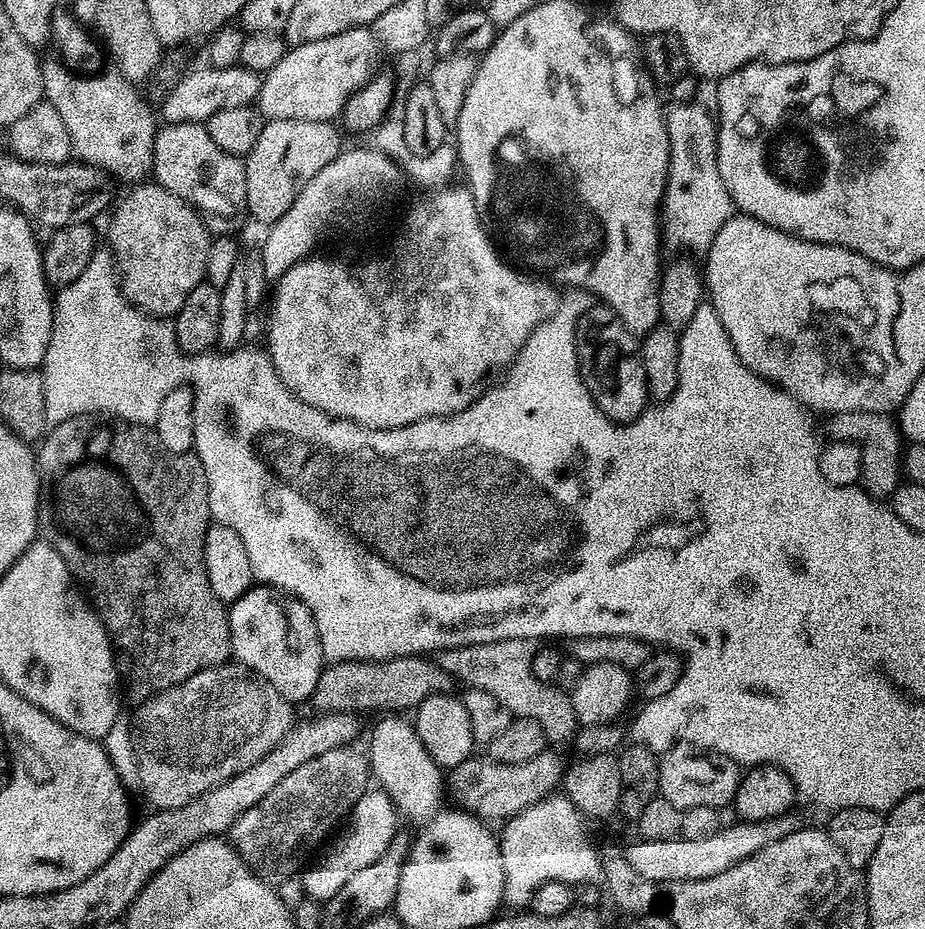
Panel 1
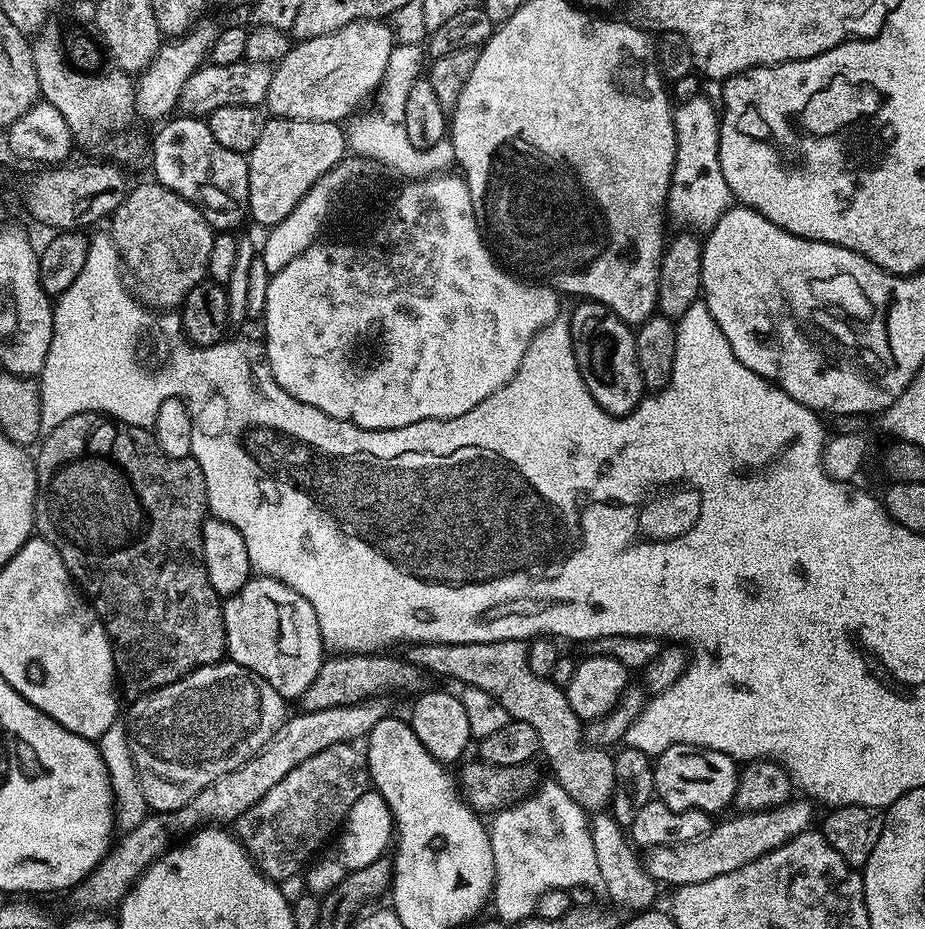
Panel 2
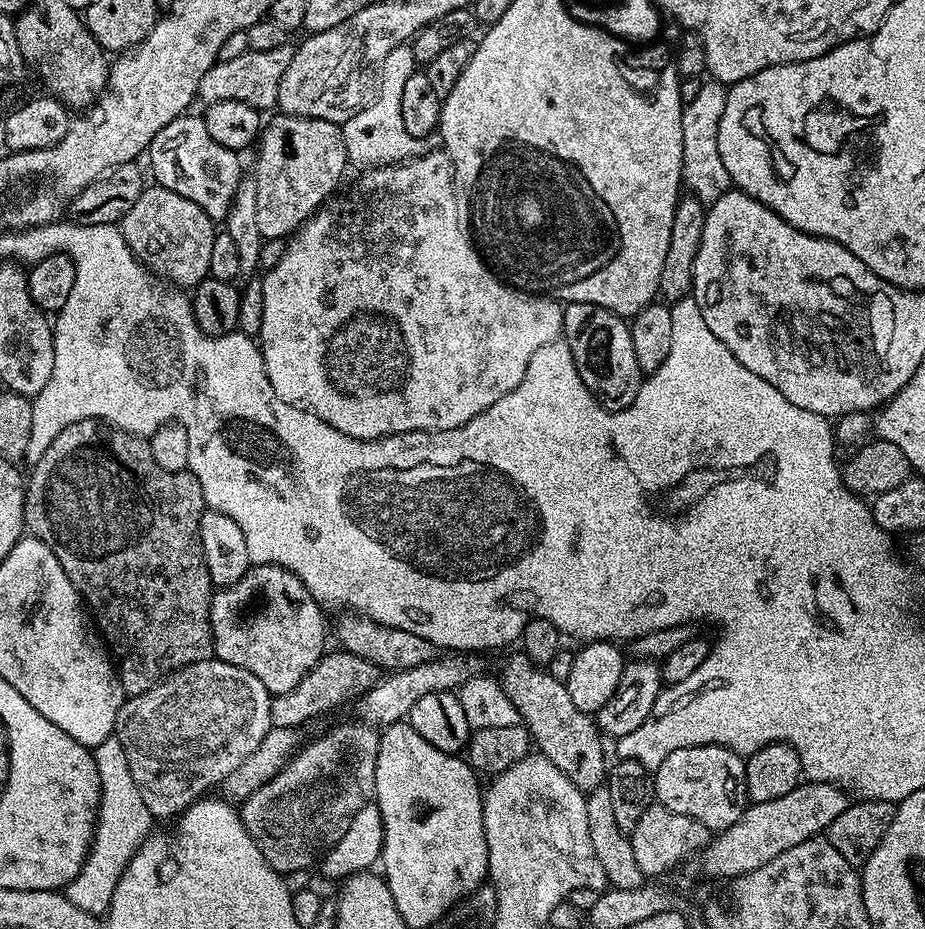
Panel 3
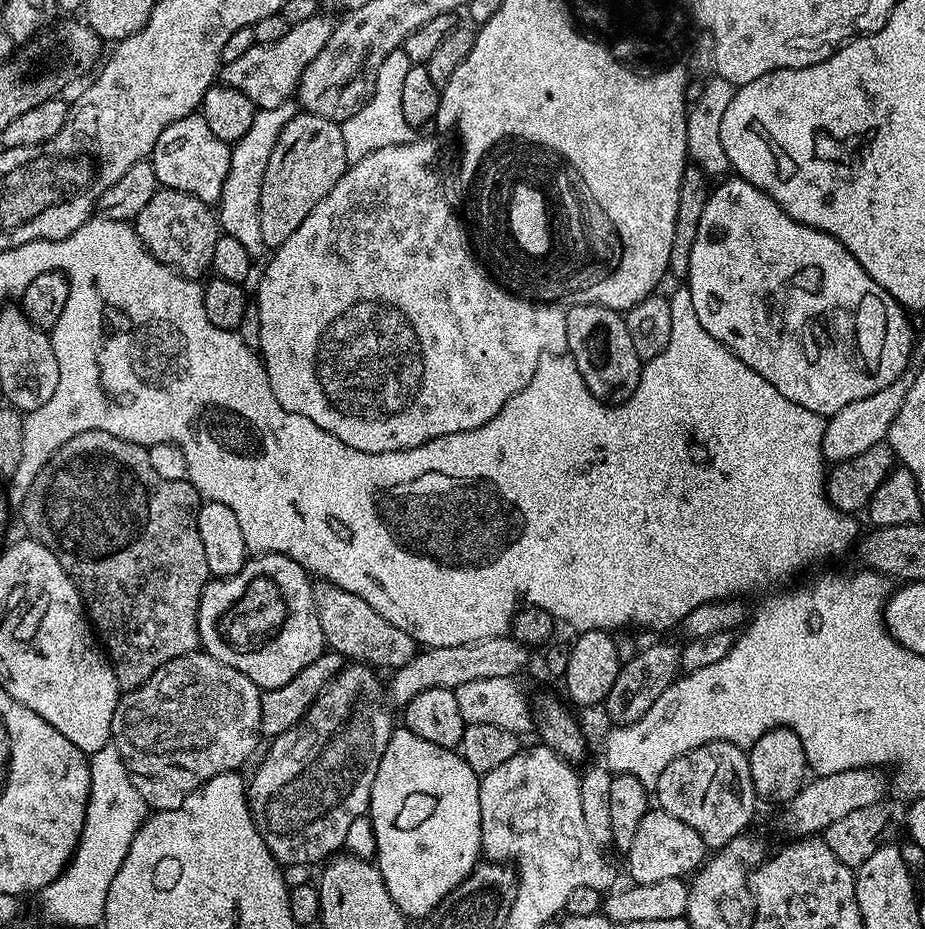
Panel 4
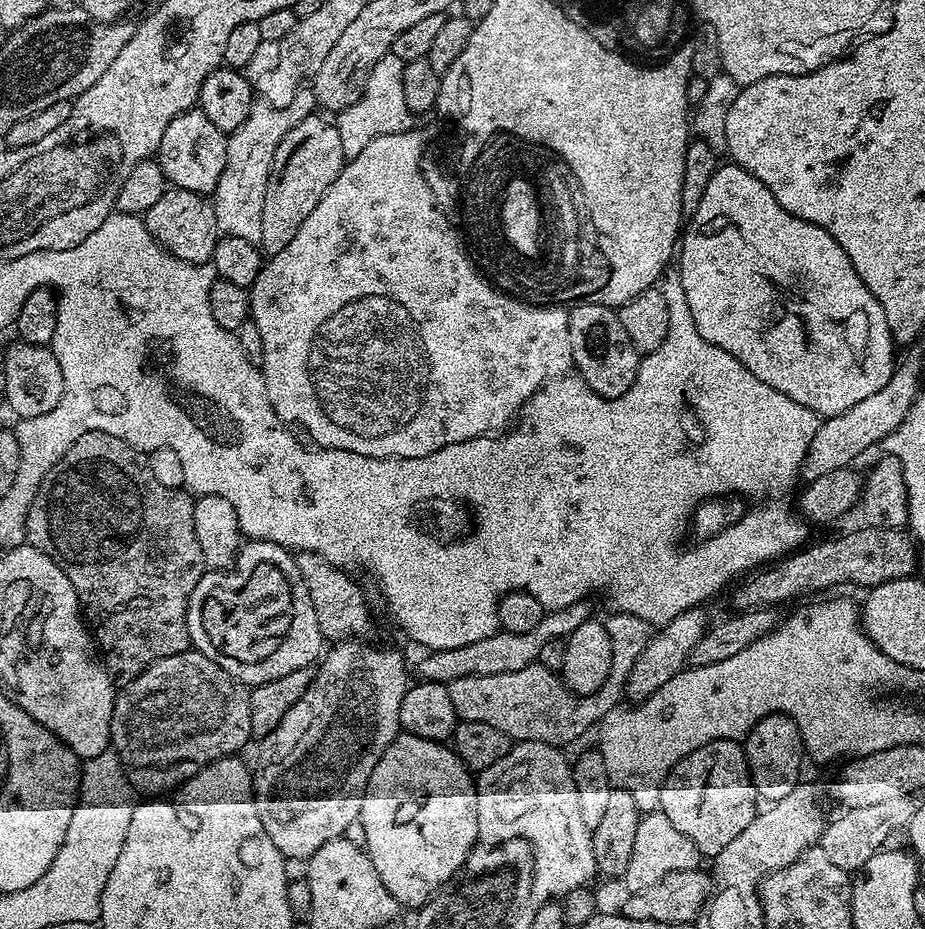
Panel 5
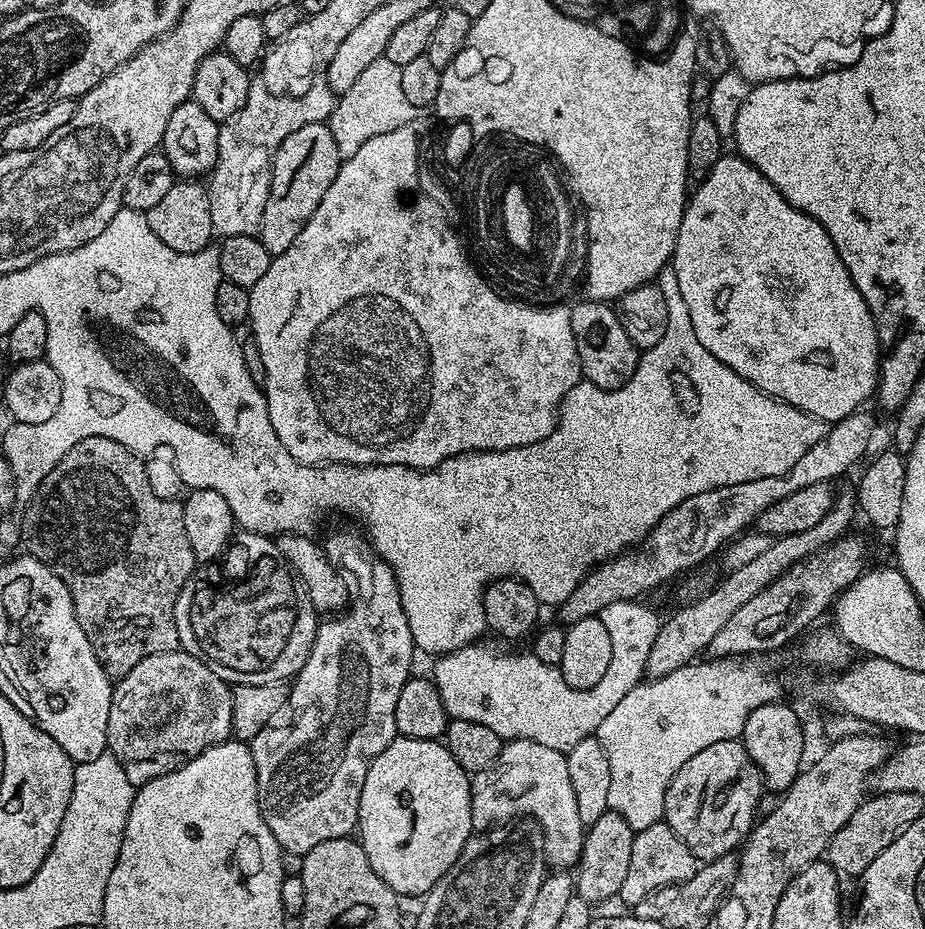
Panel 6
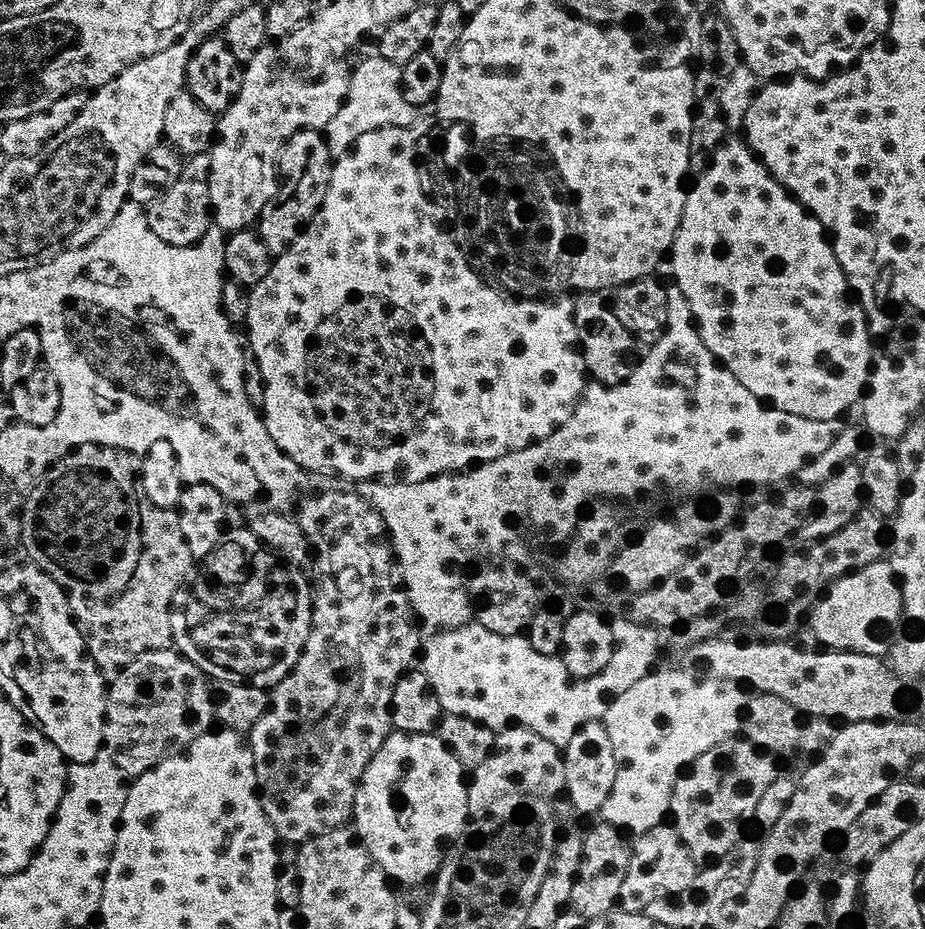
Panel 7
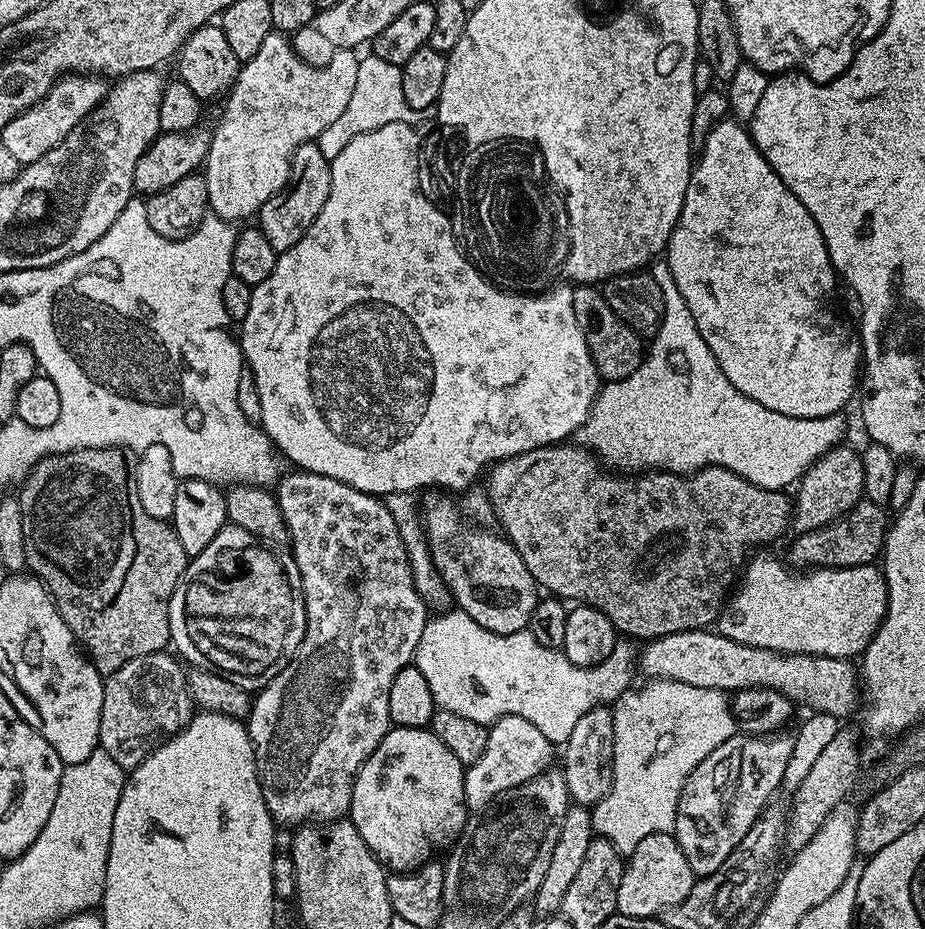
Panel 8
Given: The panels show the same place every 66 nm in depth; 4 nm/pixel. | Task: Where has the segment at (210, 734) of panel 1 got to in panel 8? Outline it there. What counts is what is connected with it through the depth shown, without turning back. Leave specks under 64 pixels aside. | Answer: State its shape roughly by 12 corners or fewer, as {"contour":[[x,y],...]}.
{"contour":[[163,651],[104,680],[99,747],[139,766],[194,715]]}

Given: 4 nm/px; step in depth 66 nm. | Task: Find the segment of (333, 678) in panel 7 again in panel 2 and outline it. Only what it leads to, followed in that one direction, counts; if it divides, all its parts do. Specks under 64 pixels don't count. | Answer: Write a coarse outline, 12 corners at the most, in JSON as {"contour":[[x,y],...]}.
{"contour":[[335,744],[235,821],[269,880],[303,873],[369,791]]}

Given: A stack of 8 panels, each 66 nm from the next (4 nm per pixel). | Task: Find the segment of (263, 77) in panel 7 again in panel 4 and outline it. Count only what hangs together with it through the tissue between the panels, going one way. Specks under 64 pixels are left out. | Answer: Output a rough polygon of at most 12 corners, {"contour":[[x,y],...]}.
{"contour":[[259,109],[231,145],[218,205],[223,235],[265,255],[262,178],[298,111]]}

